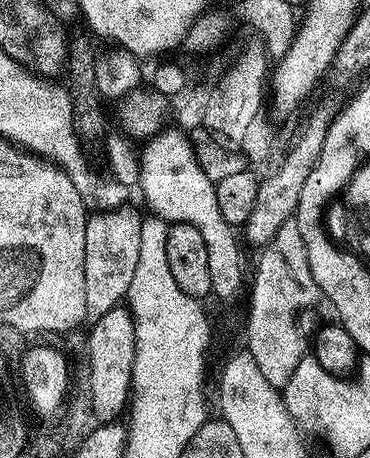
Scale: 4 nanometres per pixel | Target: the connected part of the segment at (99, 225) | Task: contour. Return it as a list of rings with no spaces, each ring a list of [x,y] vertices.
[[[120,208],[100,216],[91,215],[86,226],[86,259],[83,269],[85,271],[86,285],[86,316],[85,319],[95,322],[108,309],[117,307],[128,295],[131,279],[137,273],[139,247],[141,246],[141,226],[143,215],[139,215],[132,208]]]

